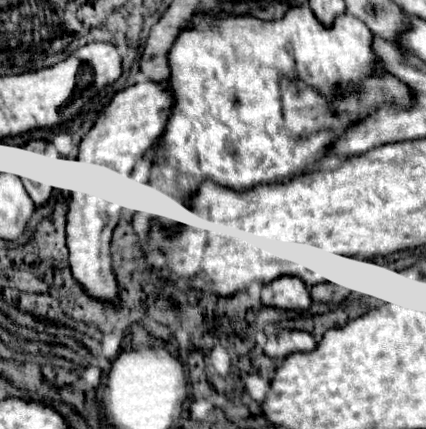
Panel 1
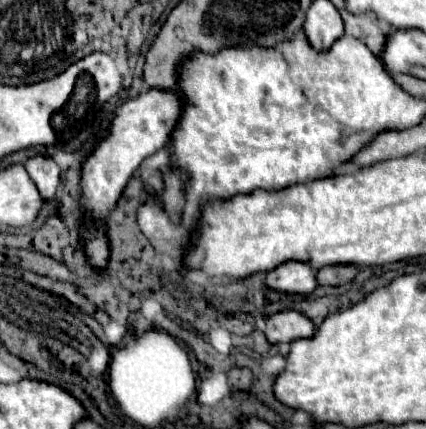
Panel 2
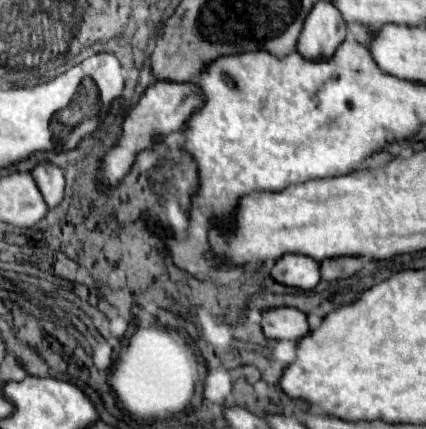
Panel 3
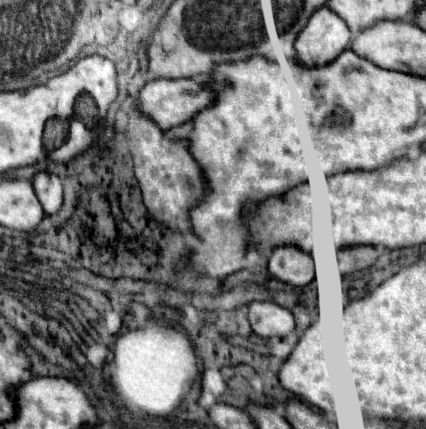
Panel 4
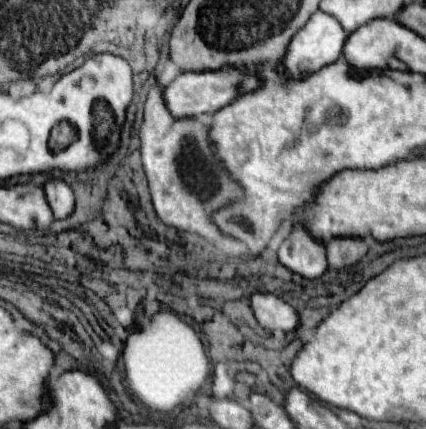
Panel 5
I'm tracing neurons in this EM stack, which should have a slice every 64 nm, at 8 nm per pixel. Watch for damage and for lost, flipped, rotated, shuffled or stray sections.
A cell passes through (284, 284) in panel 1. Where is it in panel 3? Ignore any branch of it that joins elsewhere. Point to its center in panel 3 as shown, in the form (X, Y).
(295, 270)

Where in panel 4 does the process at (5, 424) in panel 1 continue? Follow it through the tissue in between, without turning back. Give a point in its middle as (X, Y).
(53, 413)

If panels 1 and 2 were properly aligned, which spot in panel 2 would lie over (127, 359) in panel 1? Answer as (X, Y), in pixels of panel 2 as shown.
(129, 350)

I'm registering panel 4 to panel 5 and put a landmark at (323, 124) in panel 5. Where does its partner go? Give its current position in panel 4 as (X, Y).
(328, 123)

